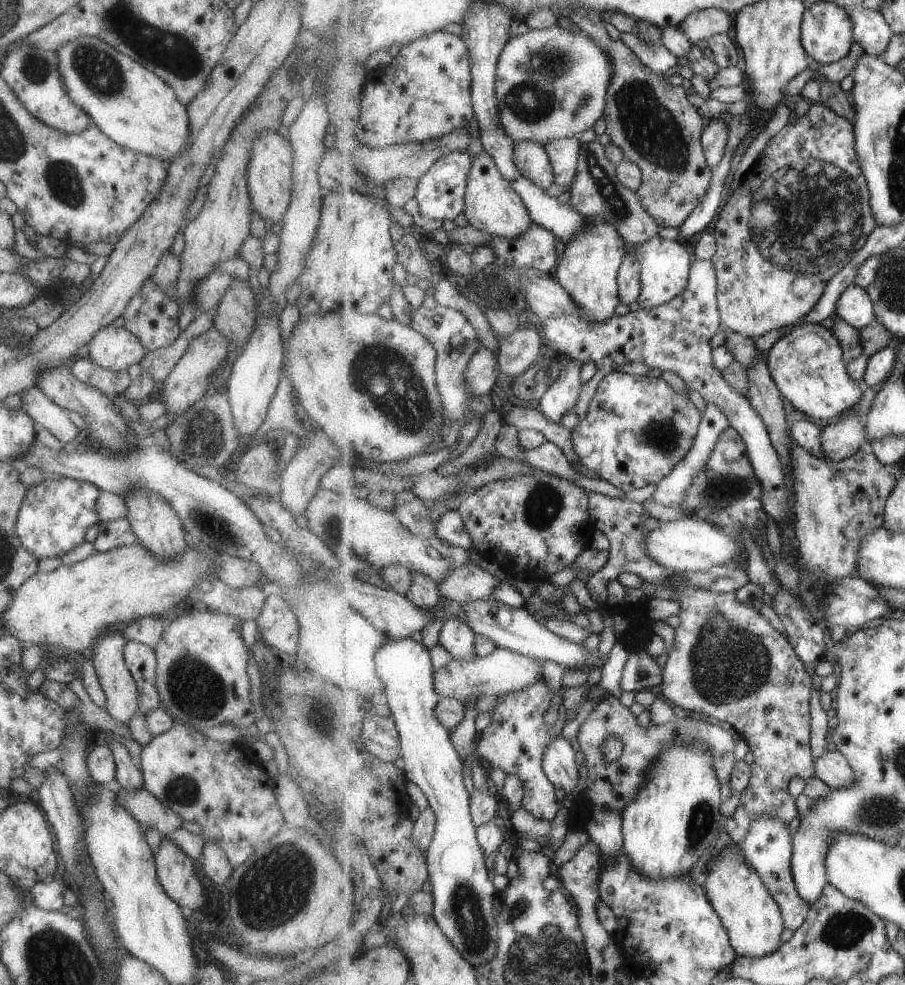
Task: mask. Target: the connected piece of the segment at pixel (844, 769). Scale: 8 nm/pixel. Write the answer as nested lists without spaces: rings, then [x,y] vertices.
[[[834,748],[815,758],[815,766],[816,777],[829,788],[841,789],[855,783],[856,777],[847,758]]]

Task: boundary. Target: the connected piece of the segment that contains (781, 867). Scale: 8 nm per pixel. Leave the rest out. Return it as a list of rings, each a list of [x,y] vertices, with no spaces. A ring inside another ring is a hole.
[[[765,814],[752,822],[752,828],[743,841],[736,842],[736,848],[744,855],[745,863],[751,866],[764,880],[765,886],[780,904],[785,918],[786,928],[794,933],[801,929],[808,920],[812,904],[803,899],[797,889],[793,871],[794,837],[787,821]]]

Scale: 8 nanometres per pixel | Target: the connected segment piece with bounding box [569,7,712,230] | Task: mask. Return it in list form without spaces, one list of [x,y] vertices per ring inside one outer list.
[[[580,7],[572,11],[569,17],[595,43],[599,43],[615,63],[616,74],[608,87],[607,106],[603,117],[607,127],[605,133],[609,135],[610,142],[622,151],[623,158],[637,164],[642,171],[642,186],[636,194],[659,225],[680,230],[685,220],[708,194],[712,182],[712,170],[708,168],[702,146],[703,116],[697,112],[698,108],[689,102],[685,88],[669,85],[663,73],[655,73],[648,68],[623,40],[613,40],[609,36],[601,13],[588,7]]]

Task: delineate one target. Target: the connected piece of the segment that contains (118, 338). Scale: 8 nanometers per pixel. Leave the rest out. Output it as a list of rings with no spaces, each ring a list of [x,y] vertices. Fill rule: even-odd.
[[[108,325],[99,330],[86,345],[89,359],[100,368],[111,371],[127,370],[141,363],[146,351],[138,339],[123,326],[113,328]]]

